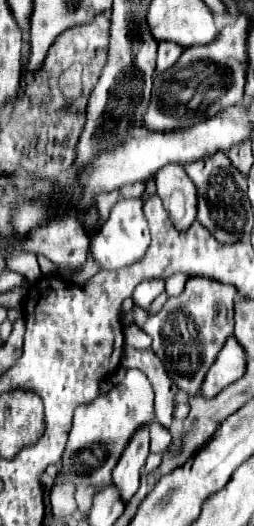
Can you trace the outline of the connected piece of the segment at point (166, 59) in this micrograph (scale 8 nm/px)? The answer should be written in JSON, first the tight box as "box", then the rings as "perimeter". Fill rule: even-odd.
{"box":[157,42,181,72],"perimeter":[[[161,42],[159,44],[161,52],[159,52],[159,60],[157,60],[157,72],[163,72],[165,68],[169,68],[171,64],[175,64],[175,60],[181,54],[181,46],[173,44],[173,42]]]}

